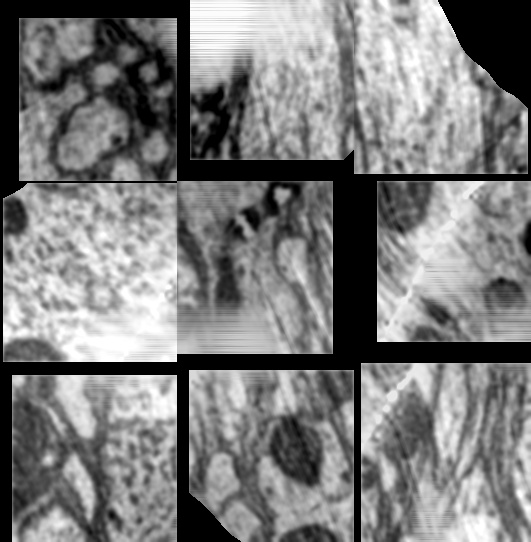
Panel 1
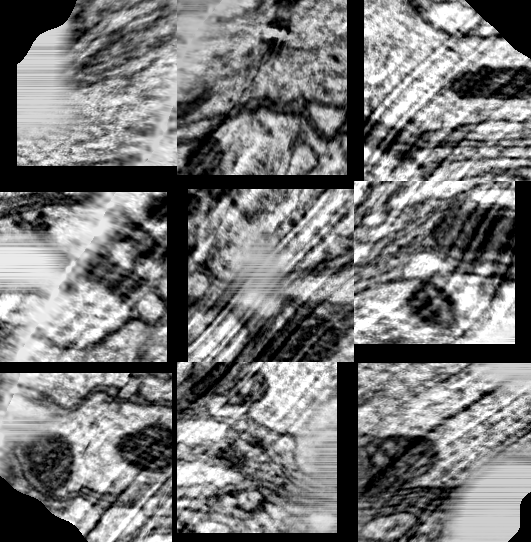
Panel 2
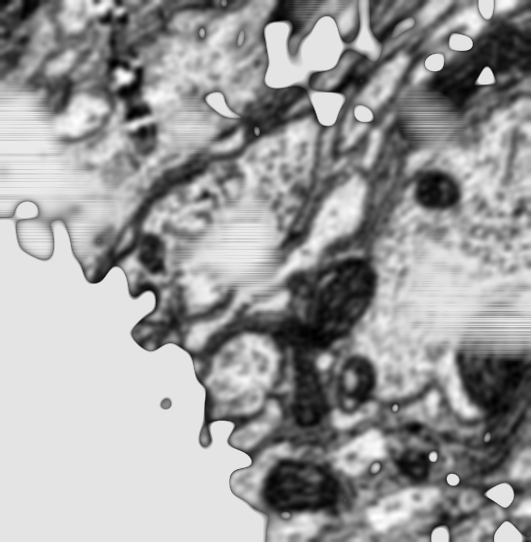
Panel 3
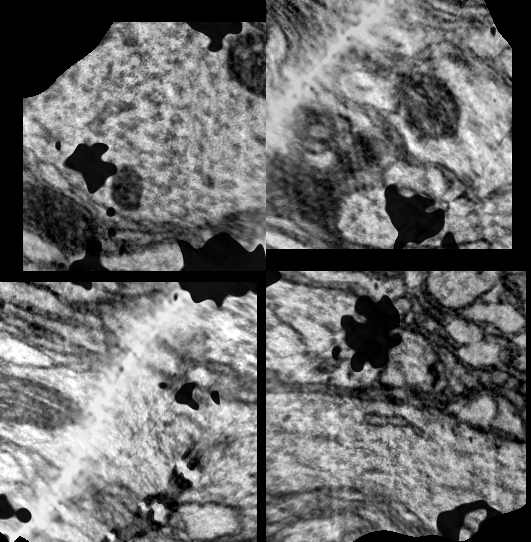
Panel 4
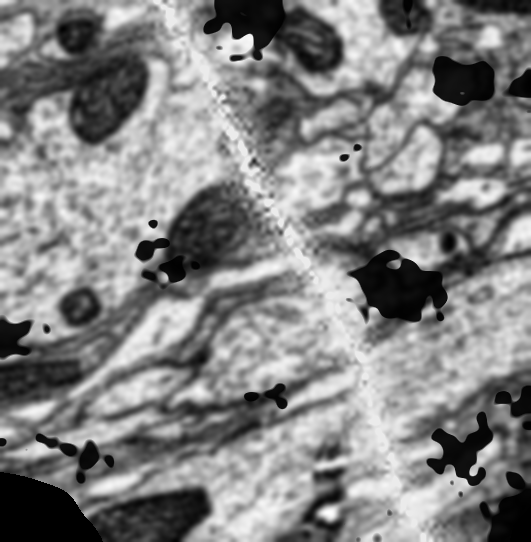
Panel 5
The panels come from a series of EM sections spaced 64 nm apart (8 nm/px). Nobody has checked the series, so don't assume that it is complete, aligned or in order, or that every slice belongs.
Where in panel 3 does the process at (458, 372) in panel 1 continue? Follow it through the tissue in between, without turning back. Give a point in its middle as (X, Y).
(379, 88)

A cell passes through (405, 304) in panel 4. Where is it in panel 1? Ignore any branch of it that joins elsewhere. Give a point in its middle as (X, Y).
(147, 70)

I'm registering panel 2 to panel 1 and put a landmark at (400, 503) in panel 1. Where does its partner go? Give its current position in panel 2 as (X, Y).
(385, 258)

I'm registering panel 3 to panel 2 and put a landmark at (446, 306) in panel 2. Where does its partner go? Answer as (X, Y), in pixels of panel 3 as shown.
(446, 179)

